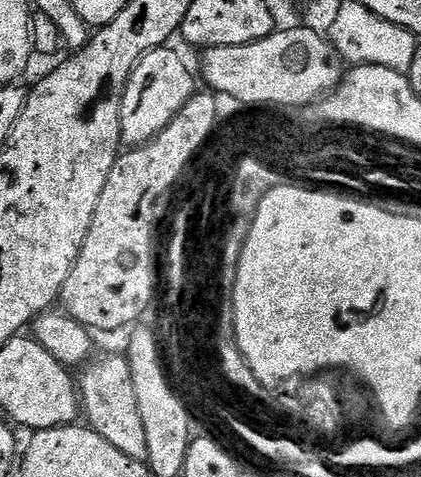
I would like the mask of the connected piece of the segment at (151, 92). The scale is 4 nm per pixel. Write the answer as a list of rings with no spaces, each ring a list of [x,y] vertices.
[[[167,45],[149,51],[126,82],[120,109],[123,144],[141,145],[156,138],[196,93],[194,75],[190,72],[189,65],[172,48],[173,46]]]

